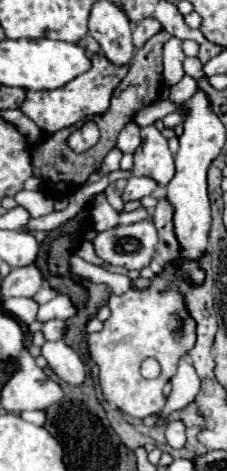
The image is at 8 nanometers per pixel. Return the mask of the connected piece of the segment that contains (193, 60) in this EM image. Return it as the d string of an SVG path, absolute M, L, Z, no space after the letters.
M185 57L183 69L185 69L185 73L189 73L193 79L203 77L203 65L201 65L201 61L199 61L197 57Z

